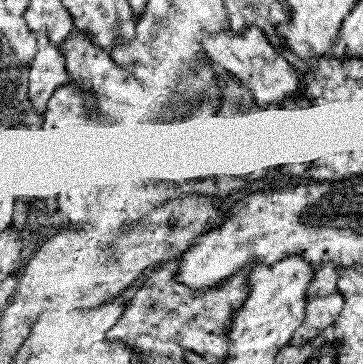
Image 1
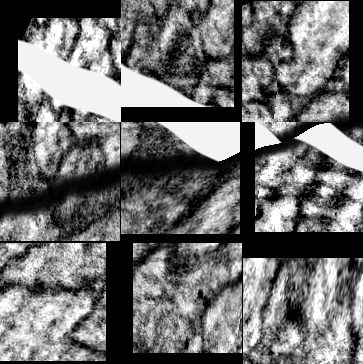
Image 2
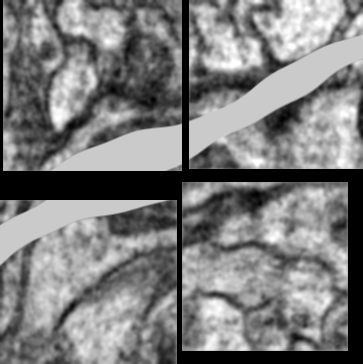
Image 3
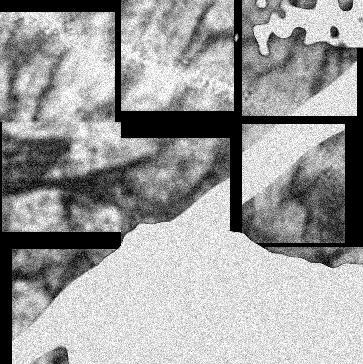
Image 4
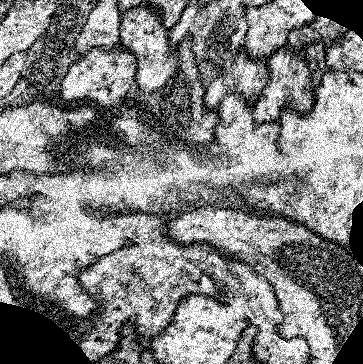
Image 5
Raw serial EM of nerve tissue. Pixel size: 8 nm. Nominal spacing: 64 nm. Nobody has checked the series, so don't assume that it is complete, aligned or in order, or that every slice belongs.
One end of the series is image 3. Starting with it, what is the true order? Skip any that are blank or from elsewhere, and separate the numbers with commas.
3, 5, 2, 1, 4

